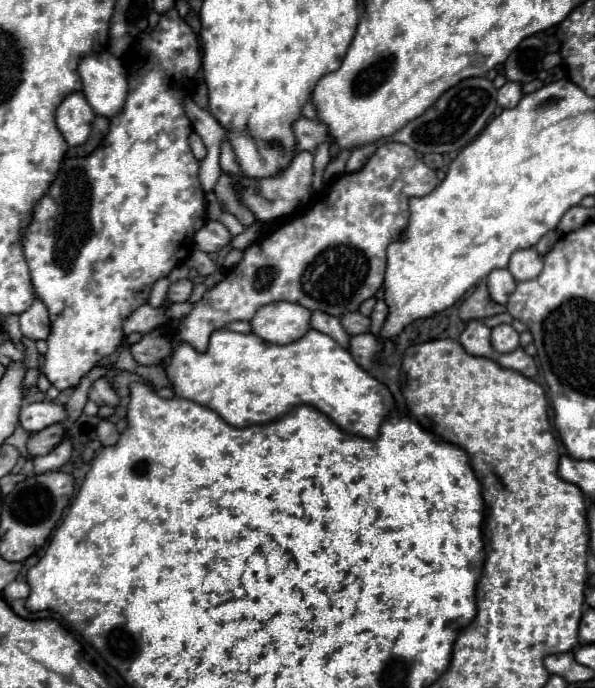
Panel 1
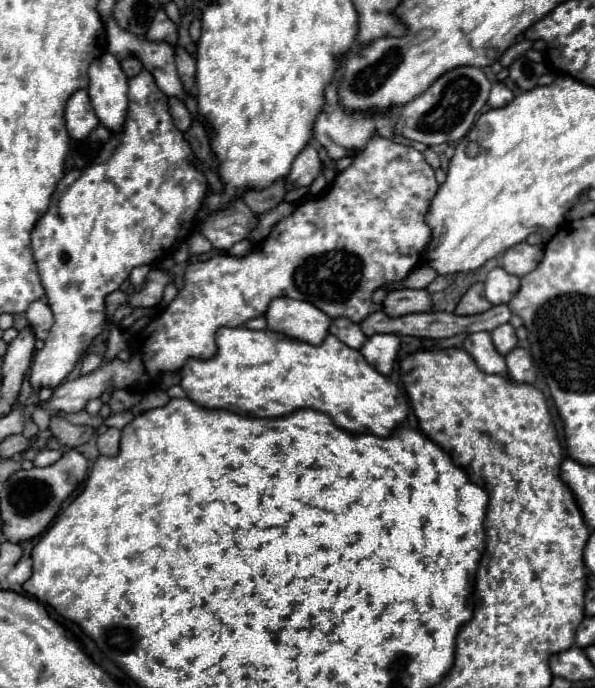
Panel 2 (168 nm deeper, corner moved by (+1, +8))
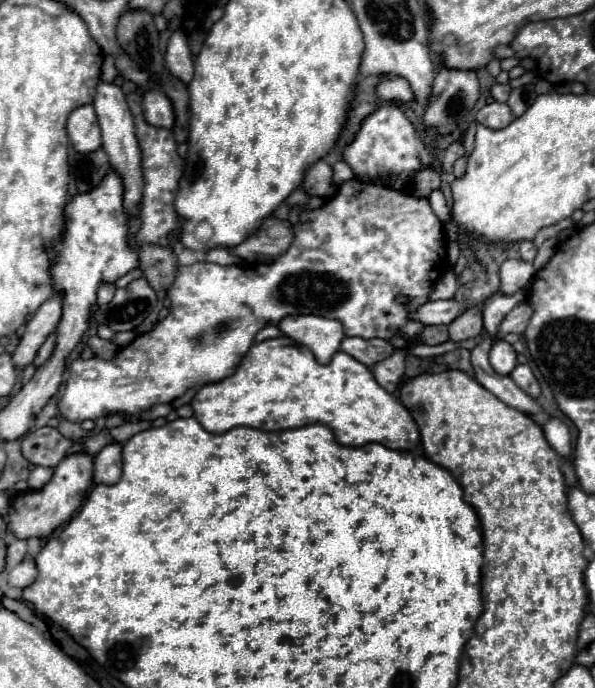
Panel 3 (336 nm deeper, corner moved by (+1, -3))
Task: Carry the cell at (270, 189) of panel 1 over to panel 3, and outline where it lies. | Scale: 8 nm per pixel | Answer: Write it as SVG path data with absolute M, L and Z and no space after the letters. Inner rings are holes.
M317 161L315 165L311 165L305 171L305 179L303 179L303 191L307 195L315 195L315 197L329 197L337 191L337 187L331 181L331 165L327 165L325 161Z

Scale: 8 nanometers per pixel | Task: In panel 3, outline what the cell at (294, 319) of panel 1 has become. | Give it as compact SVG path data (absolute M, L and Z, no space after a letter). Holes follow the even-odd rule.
M289 315L281 319L277 327L295 343L311 349L319 363L329 363L345 337L339 321L323 319L319 315Z

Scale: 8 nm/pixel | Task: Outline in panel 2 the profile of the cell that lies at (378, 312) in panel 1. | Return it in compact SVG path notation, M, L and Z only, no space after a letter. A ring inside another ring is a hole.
M393 290L383 302L383 308L389 316L403 316L411 312L429 312L433 306L431 294L427 290Z

